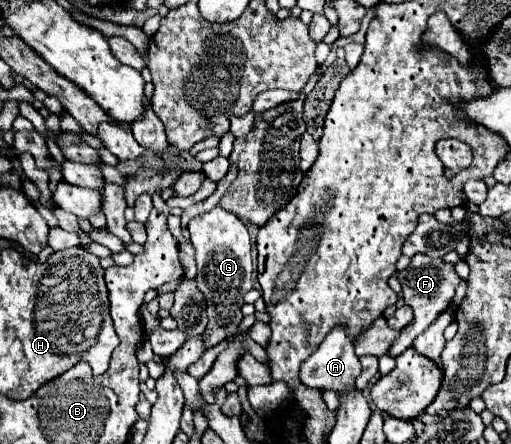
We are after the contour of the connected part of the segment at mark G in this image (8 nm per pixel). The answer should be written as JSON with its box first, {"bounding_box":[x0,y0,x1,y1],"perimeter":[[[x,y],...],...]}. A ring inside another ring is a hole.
{"bounding_box":[189,208,253,348],"perimeter":[[[213,208],[209,214],[199,214],[189,222],[191,244],[195,246],[197,256],[197,288],[203,292],[207,302],[207,330],[205,330],[205,348],[217,346],[219,342],[233,338],[239,332],[243,320],[243,296],[253,286],[253,266],[251,266],[251,240],[247,226],[231,212],[223,208]]]}

